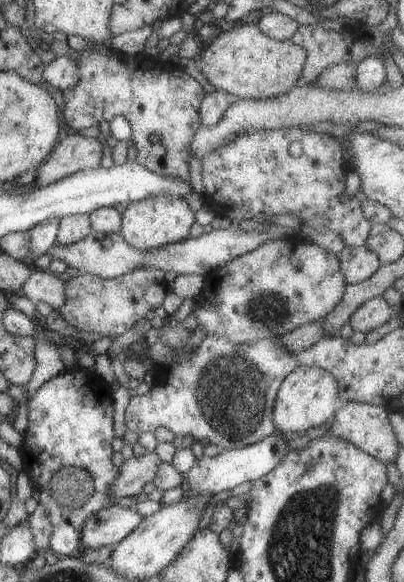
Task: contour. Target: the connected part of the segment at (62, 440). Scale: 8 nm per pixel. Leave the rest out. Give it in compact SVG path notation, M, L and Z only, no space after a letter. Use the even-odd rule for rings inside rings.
M85 367L64 370L43 382L30 396L27 404L27 428L18 446L22 471L32 481L32 490L38 490L38 503L43 504L51 524L47 550L56 556L76 555L80 550L83 522L98 509L112 505L107 486L118 474L118 467L110 460L112 448L112 399L105 381ZM57 470L88 472L92 492L78 508L60 506L58 500L48 500L48 478Z

